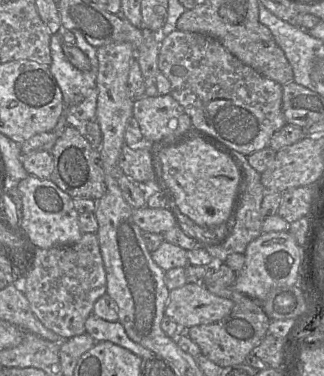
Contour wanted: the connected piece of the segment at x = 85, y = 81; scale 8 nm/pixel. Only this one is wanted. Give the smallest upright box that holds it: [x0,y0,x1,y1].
[50,31,98,137]

